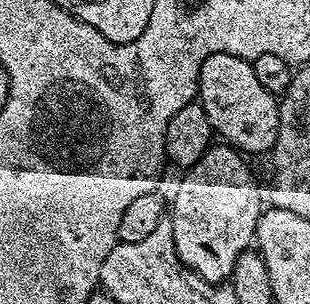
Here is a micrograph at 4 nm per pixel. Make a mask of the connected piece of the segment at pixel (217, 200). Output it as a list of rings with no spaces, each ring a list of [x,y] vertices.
[[[224,143],[210,144],[199,163],[184,170],[181,182],[171,197],[171,224],[175,235],[175,251],[179,259],[193,273],[197,273],[213,285],[228,282],[233,275],[235,259],[254,244],[257,224],[263,212],[263,189],[257,186],[249,165],[238,150]]]

